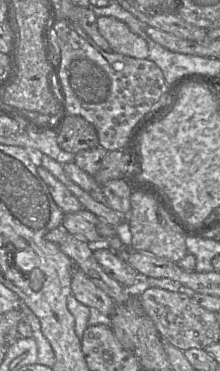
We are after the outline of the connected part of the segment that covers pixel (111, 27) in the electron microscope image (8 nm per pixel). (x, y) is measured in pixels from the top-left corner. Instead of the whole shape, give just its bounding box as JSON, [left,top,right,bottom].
[97,16,148,59]

